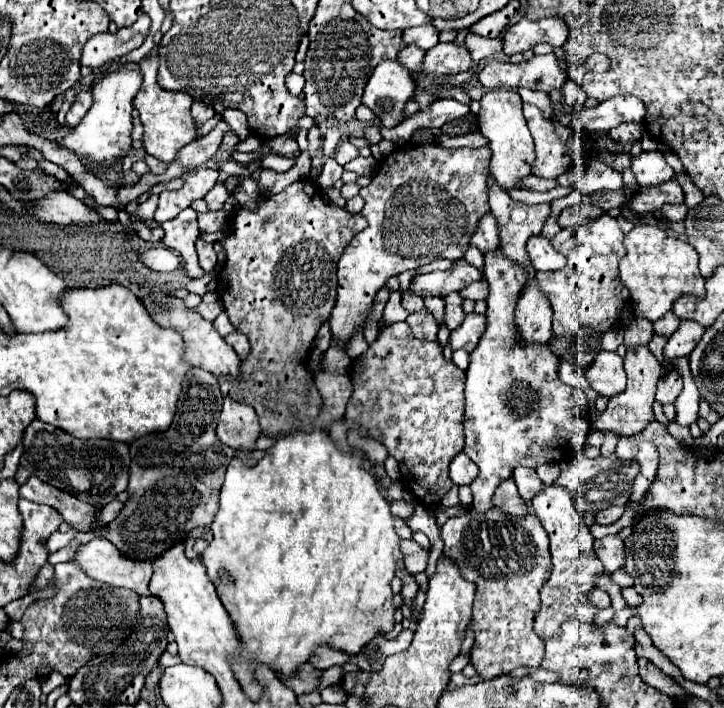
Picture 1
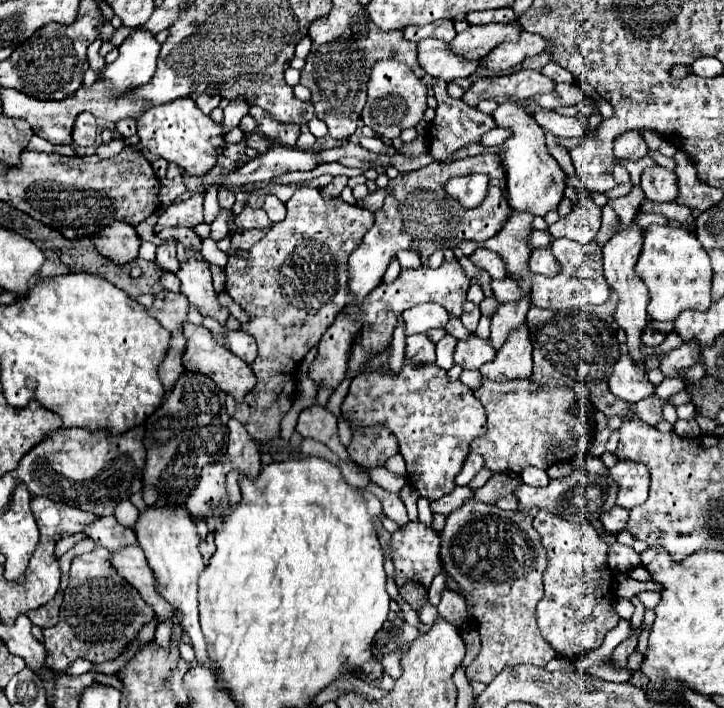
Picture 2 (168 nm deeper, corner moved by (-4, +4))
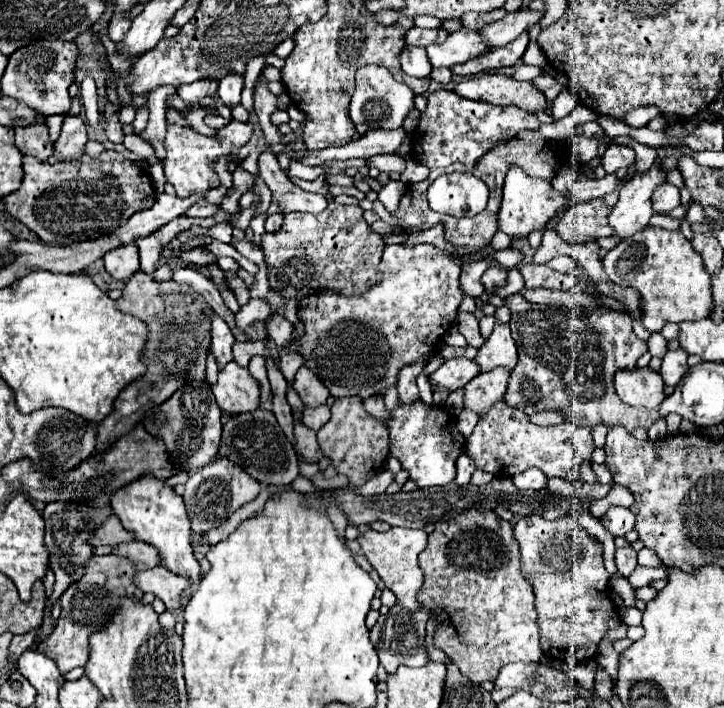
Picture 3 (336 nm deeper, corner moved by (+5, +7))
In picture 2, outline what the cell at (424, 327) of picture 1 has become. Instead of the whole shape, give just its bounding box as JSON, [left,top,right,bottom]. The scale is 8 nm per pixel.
[405,334,435,366]

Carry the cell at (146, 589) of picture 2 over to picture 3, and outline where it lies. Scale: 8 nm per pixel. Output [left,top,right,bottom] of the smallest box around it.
[134,567,190,609]

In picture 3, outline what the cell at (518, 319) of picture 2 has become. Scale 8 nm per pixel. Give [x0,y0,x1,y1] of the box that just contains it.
[476,323,518,371]

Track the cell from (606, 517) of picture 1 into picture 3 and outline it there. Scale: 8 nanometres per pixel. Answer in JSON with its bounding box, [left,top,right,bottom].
[600,507,634,537]

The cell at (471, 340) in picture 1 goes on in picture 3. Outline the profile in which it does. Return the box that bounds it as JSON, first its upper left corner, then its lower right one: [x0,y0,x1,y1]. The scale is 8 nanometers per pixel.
[430,357,480,391]

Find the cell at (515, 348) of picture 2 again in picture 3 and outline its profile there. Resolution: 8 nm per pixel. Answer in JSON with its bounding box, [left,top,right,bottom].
[464,369,510,415]

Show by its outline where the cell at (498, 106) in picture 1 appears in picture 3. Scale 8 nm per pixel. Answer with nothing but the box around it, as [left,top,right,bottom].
[498,165,568,237]

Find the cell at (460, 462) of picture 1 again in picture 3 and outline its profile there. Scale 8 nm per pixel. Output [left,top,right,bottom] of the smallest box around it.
[454,453,476,485]

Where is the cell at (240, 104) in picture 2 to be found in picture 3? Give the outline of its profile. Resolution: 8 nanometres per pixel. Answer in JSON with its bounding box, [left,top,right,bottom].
[218,77,244,107]

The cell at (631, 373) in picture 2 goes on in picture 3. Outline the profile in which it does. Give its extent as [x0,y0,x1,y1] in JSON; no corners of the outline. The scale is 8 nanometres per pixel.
[614,367,664,409]

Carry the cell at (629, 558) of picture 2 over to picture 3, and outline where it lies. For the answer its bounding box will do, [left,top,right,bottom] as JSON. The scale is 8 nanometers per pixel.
[614,545,636,577]

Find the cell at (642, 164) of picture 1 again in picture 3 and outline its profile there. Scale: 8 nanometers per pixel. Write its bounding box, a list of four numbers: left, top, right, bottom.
[652,181,680,213]

